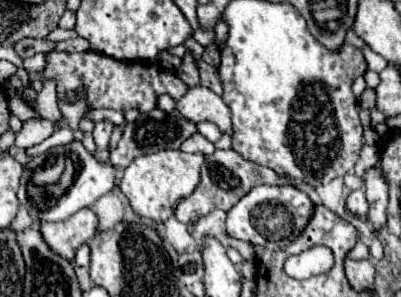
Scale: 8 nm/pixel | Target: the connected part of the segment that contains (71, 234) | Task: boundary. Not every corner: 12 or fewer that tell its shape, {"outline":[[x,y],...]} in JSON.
{"outline":[[85,207],[65,221],[41,223],[47,245],[73,261],[99,219]]}

